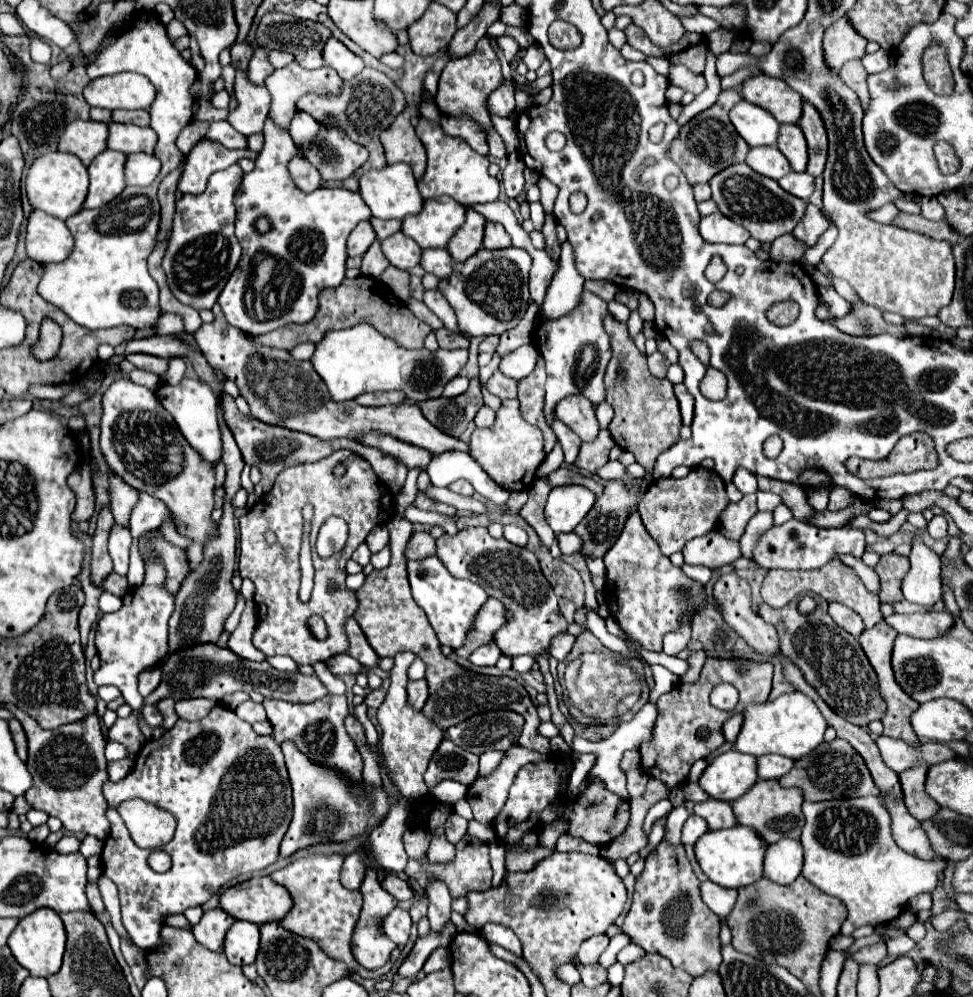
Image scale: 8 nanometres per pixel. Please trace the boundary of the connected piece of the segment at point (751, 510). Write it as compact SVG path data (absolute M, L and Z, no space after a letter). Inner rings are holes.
M749 494L749 496L743 496L741 502L737 504L729 504L721 516L719 516L719 522L717 522L717 530L731 538L731 540L739 540L743 536L743 530L747 526L747 522L751 520L751 516L755 516L757 512L757 506L755 506L755 496Z

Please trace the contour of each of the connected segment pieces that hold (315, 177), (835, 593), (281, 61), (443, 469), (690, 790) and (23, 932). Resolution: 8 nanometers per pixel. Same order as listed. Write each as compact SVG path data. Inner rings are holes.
M295 156L289 162L289 172L291 172L291 180L295 182L295 186L301 188L303 192L313 192L321 184L321 176L319 176L317 168L313 164L309 164L303 156Z
M831 560L827 566L817 568L817 570L781 570L781 568L775 568L775 570L767 572L767 576L761 584L761 598L773 608L783 608L801 592L811 592L811 594L825 598L827 602L839 602L839 604L849 606L851 610L855 610L863 618L865 628L873 628L875 624L879 624L879 620L883 620L883 614L879 610L879 604L881 604L879 596L869 592L863 586L863 582L859 580L859 576L849 566L845 566L841 560Z
M271 50L269 52L269 62L271 62L273 68L285 68L287 64L293 62L293 54L281 52L281 50Z
M463 452L437 454L437 458L429 464L427 474L429 474L433 486L443 486L443 488L447 488L451 482L463 478L463 480L471 482L475 492L479 492L483 498L487 498L489 502L493 502L497 506L503 506L511 496L509 490L505 490L503 486L493 482L487 476L487 472L469 454L463 454Z
M687 782L685 788L683 788L683 792L685 792L685 800L691 800L691 802L703 802L703 800L709 798L709 796L699 788L699 784L693 784L693 782Z
M41 908L41 910L19 920L17 928L9 936L9 948L11 948L13 956L17 958L17 962L31 972L31 976L49 978L51 974L55 974L61 968L65 940L67 940L67 934L65 934L65 928L63 928L59 914L49 910L49 908Z

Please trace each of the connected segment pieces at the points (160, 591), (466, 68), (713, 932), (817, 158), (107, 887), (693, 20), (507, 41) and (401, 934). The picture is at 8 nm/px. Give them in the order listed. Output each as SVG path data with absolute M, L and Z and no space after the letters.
M149 548L145 554L145 578L133 588L133 592L123 596L123 606L119 612L103 614L97 624L97 652L101 656L101 668L93 674L97 686L117 686L125 698L125 702L139 710L143 706L143 696L137 692L137 678L143 670L155 668L161 658L169 652L167 644L167 622L171 612L175 610L175 598L167 588L163 588L163 580L167 580L165 568L159 562L159 554Z
M484 36L477 42L477 48L461 58L451 58L439 78L439 92L435 96L435 104L439 108L439 112L443 116L467 116L471 120L477 122L477 126L487 134L487 144L489 144L489 152L495 158L503 158L505 156L505 146L501 136L495 132L491 116L487 112L487 96L499 88L499 84L503 84L503 74L501 74L501 64L493 54L490 39Z
M665 840L659 842L655 854L647 856L645 868L635 880L633 904L621 926L621 932L629 934L635 944L665 956L675 968L683 968L691 976L717 970L721 964L719 918L701 900L699 884L683 846L671 848Z
M803 102L803 116L797 124L803 128L803 134L809 146L807 172L811 176L819 176L823 174L823 168L827 162L827 130L823 124L823 118L813 108L813 104Z
M101 876L99 878L99 892L101 892L101 898L105 902L107 912L111 914L111 922L113 922L115 930L119 932L119 936L127 936L127 932L121 924L121 904L119 904L119 894L117 894L115 882L109 880L107 876Z
M701 14L681 16L679 20L681 20L681 24L683 24L683 28L687 32L697 32L697 34L703 34L703 36L707 36L713 30L719 30L721 28L721 24L717 24L713 18L707 18L707 16L701 16Z
M502 36L496 40L498 46L503 50L506 59L510 62L519 50L518 43L510 36Z
M393 908L385 922L383 922L383 932L385 936L389 936L395 944L405 944L409 938L409 930L411 930L411 916L407 910L401 908Z

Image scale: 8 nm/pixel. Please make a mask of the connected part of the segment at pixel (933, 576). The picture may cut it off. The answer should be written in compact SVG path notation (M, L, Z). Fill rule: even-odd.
M915 540L909 562L911 568L901 586L905 600L921 606L933 606L941 598L939 556Z

